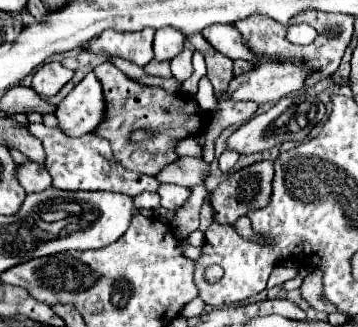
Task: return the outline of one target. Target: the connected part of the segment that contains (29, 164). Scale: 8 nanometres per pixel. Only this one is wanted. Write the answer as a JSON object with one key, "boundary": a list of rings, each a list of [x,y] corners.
{"boundary":[[[25,161],[17,165],[17,181],[27,193],[39,193],[41,189],[51,187],[51,177],[47,169],[33,161]]]}

